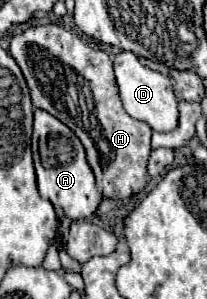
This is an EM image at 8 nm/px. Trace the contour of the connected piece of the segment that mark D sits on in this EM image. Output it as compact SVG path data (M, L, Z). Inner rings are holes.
M121 51L115 55L113 59L115 65L115 77L117 77L117 85L119 85L119 93L121 93L121 101L125 111L139 121L145 121L151 125L153 131L171 131L177 127L177 99L171 87L171 79L167 75L161 75L159 71L153 71L149 67L145 67L139 57L131 51Z

